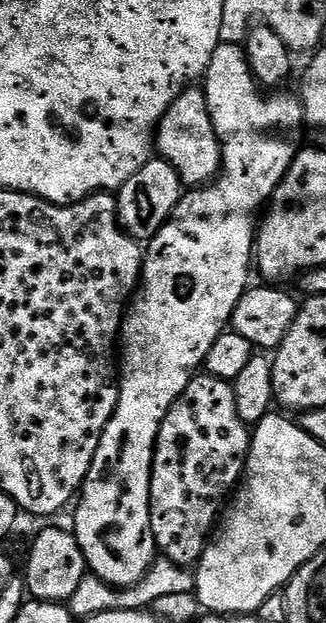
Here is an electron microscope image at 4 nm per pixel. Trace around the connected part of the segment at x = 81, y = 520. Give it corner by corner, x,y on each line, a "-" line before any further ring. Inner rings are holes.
219,43
216,53
212,53
212,61
208,65
204,76
204,90
208,101
208,113
212,117
212,125
216,129
216,137
222,143
222,169
213,183
201,189
187,190
183,194
181,201
176,205
176,209
170,214
169,221
155,233
154,238
149,240
148,246
145,248
140,286
129,304
126,318
122,321
118,404
114,410
114,416
110,418
104,429
104,437
100,437
100,449
96,449
96,457
92,457
92,469
88,469
88,477
82,485
82,490
76,499
76,506
73,508
73,511
75,511
72,530
86,558
87,568
95,577
102,579
108,585
123,589
135,587
137,583
140,583
144,576
150,572
150,566
154,564
156,558
154,534
150,532
150,474
154,464
154,446
158,440
160,425
164,421
168,409
172,409
172,405
182,396
184,389
190,384
196,372
205,364
208,349
212,349
212,345
216,345
216,337
220,337
222,332
231,326
236,305
251,282
251,280
249,281
250,267
252,271
252,256
256,251
256,228
260,223
258,210
261,207
263,210
274,198
275,189
278,188
280,181
288,173
292,161
298,156
300,144
298,144
298,139
294,134
300,129
303,130
304,127
304,112
301,102
295,96
293,99
290,95
278,95
282,93
264,93
258,80
254,78
254,74
250,71
245,50
237,43

